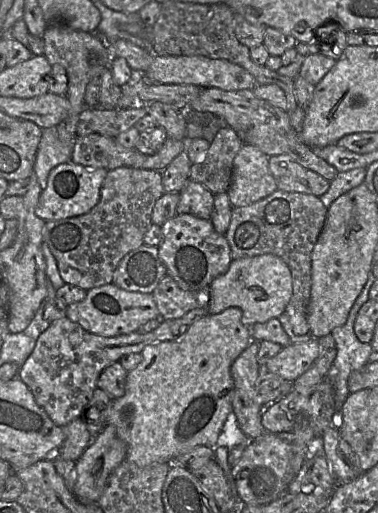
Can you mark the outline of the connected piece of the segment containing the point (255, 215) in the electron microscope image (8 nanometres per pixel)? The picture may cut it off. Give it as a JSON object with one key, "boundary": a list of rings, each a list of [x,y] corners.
{"boundary":[[[277,189],[269,196],[250,205],[233,207],[229,226],[224,233],[232,259],[273,254],[288,266],[292,276],[292,296],[285,308],[293,332],[309,333],[307,308],[311,289],[311,253],[324,226],[327,208],[319,197]]]}

